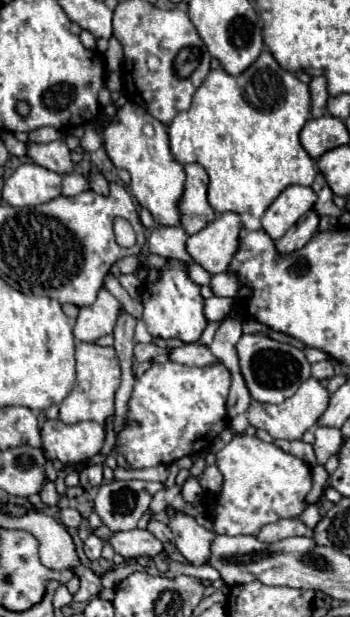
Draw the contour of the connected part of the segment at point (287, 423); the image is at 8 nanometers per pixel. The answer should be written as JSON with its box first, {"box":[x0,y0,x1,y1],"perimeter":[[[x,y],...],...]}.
{"box":[248,377,328,441],"perimeter":[[[310,377],[308,381],[304,381],[300,385],[300,389],[290,397],[286,399],[284,403],[280,405],[272,405],[272,403],[260,403],[260,401],[252,401],[250,409],[248,409],[248,421],[252,427],[256,429],[264,429],[268,431],[274,439],[286,439],[286,441],[298,441],[302,439],[302,435],[312,429],[316,425],[316,421],[322,417],[322,413],[326,411],[328,407],[328,391],[324,389],[324,385]]]}

